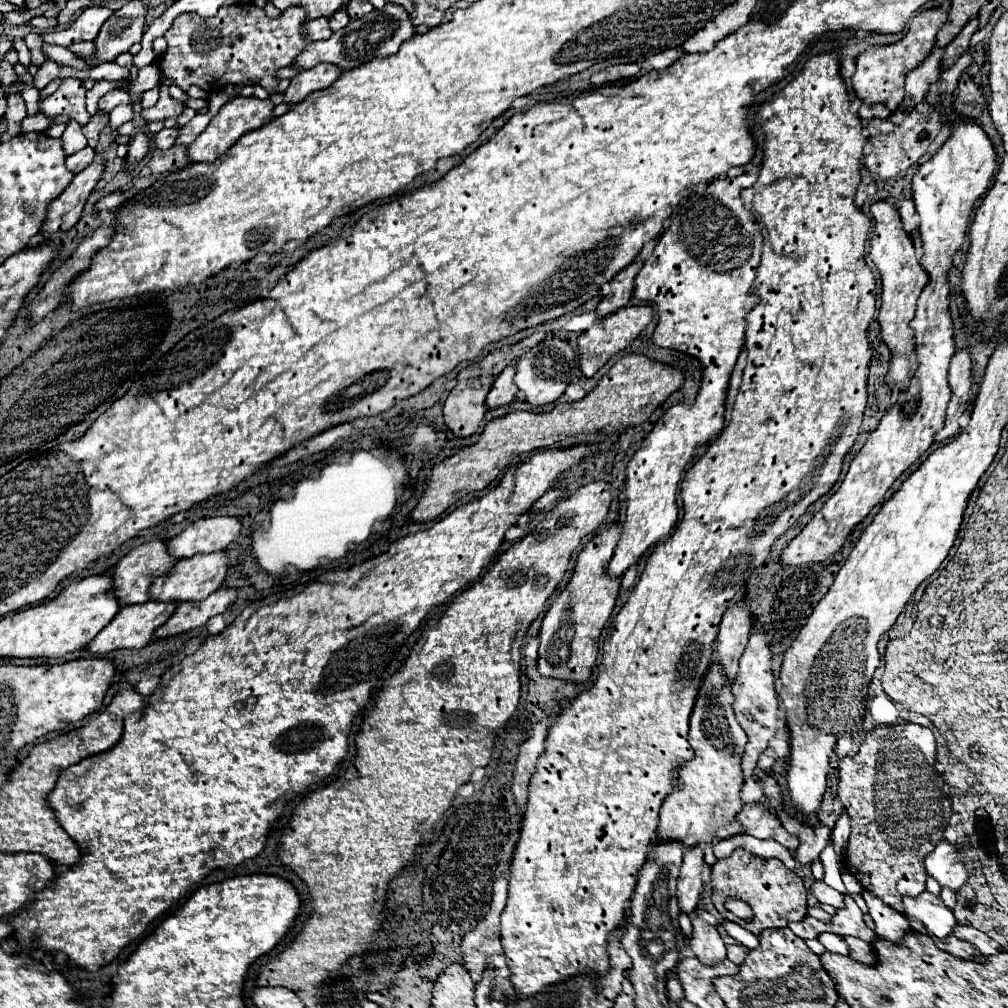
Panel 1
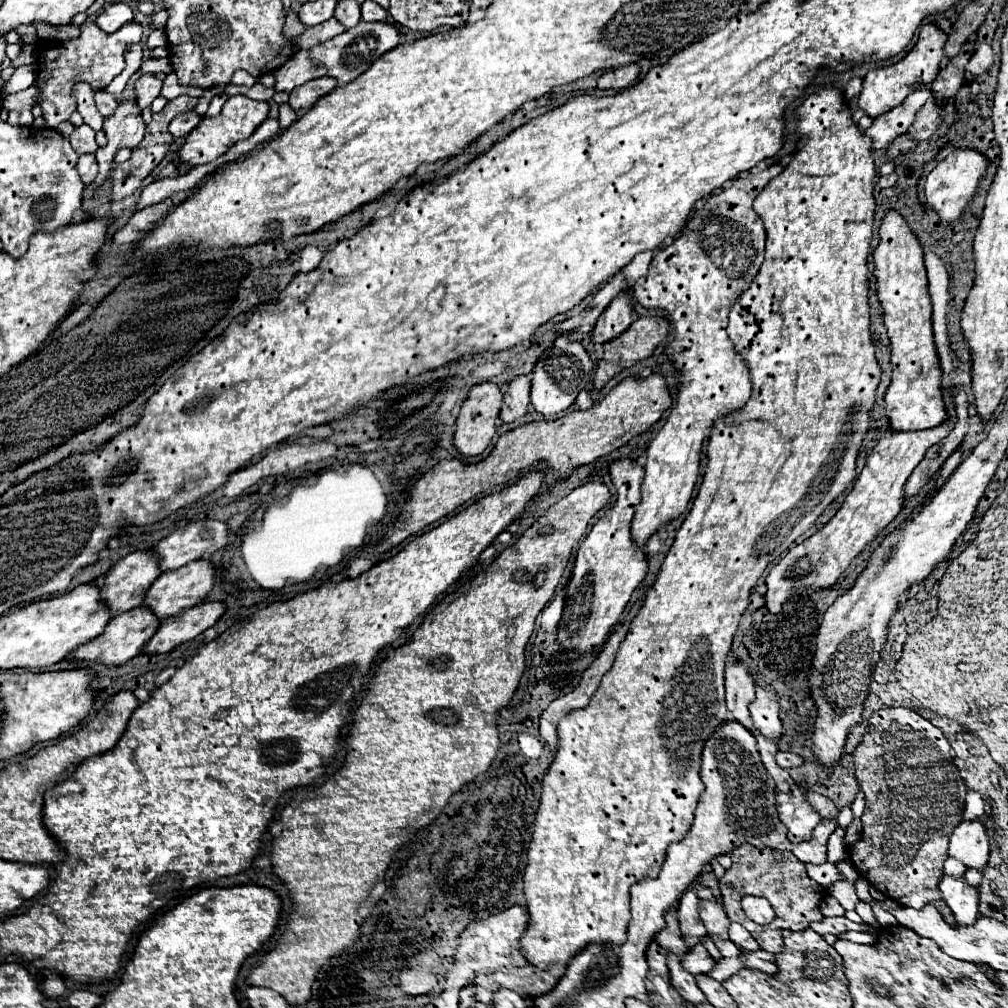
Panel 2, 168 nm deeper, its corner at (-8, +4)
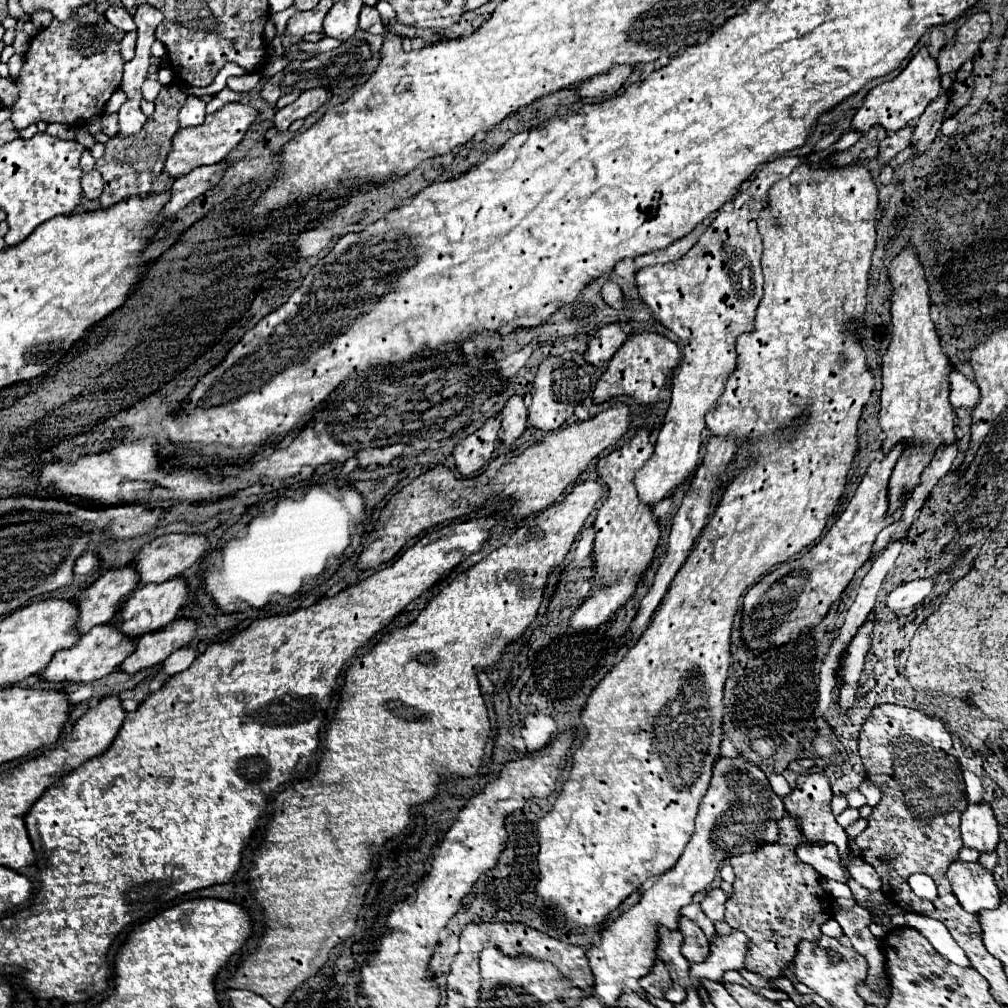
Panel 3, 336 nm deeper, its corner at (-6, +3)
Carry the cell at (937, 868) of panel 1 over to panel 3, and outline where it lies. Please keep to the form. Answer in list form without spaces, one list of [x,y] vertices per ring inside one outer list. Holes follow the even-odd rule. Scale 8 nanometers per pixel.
[[[987,802],[969,804],[961,814],[963,846],[979,852],[991,852],[999,844],[999,824]]]

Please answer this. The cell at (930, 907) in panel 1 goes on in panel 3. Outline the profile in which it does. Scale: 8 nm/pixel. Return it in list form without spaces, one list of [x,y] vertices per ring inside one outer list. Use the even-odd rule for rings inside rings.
[[[953,862],[949,866],[947,878],[953,886],[957,900],[967,912],[997,908],[1001,902],[993,872],[979,862]]]

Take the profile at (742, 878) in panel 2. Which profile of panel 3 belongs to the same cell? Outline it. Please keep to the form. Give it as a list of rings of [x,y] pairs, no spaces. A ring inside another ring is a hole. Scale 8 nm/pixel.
[[[785,816],[779,820],[779,840],[775,844],[765,844],[759,852],[733,856],[729,860],[737,878],[733,884],[735,892],[725,904],[725,922],[749,938],[743,968],[767,980],[783,976],[795,960],[799,942],[817,940],[821,936],[819,926],[833,918],[833,898],[825,898],[819,872],[795,856],[797,844],[811,842],[803,836],[799,820],[795,820],[795,816]]]

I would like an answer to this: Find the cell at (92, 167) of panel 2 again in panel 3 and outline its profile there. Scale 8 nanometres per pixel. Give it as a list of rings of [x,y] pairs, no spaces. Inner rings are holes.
[[[97,170],[85,174],[83,180],[81,180],[81,184],[83,184],[83,196],[87,200],[95,200],[103,192],[103,178],[101,178],[101,174]]]

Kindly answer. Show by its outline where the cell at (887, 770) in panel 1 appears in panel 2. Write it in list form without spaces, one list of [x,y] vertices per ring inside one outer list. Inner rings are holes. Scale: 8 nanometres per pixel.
[[[897,707],[875,711],[869,719],[867,731],[863,735],[861,745],[853,753],[855,779],[859,789],[865,795],[865,811],[861,815],[863,833],[861,839],[849,849],[849,859],[861,877],[865,877],[877,891],[885,897],[895,899],[899,905],[923,909],[925,905],[935,905],[939,913],[955,927],[953,915],[945,903],[941,903],[941,895],[937,883],[943,877],[943,863],[947,859],[947,843],[949,835],[961,823],[965,809],[965,781],[959,777],[959,769],[951,759],[951,745],[947,737],[919,713]]]

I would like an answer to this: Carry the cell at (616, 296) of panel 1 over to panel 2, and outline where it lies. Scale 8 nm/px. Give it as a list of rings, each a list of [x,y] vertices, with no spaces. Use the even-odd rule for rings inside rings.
[[[621,291],[611,303],[609,307],[601,313],[601,317],[597,319],[593,331],[591,331],[591,339],[593,343],[607,343],[611,339],[615,339],[617,335],[621,335],[635,319],[635,311],[631,307],[631,291]]]

